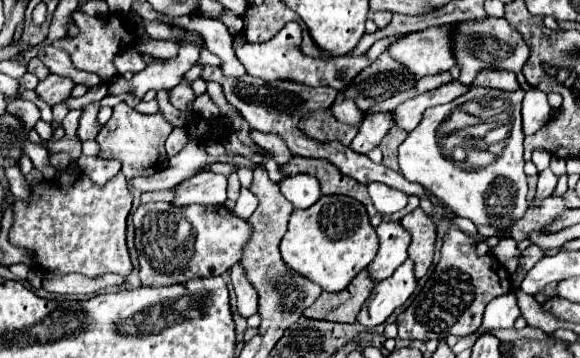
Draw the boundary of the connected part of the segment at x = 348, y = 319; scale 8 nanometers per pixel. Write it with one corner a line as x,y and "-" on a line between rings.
366,269
354,277
354,281
338,291
338,293
322,293
314,305
306,307
306,317
312,319
326,319
326,321
340,321
340,323
354,323
358,317
360,305
366,303
370,291
376,287
376,281
370,281
370,273

